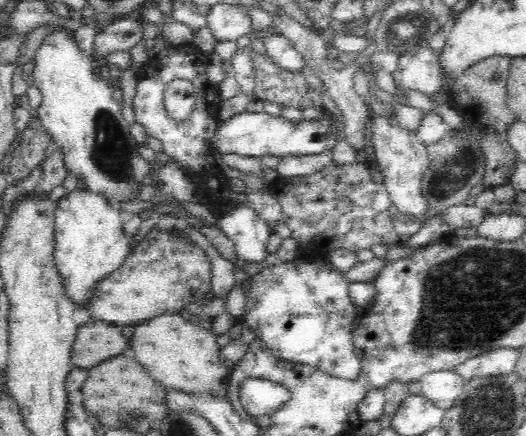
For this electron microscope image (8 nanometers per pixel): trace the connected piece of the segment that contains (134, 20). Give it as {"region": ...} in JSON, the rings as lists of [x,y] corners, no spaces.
{"region":[[[123,16],[99,29],[95,52],[127,50],[143,39],[144,22],[139,17]]]}

